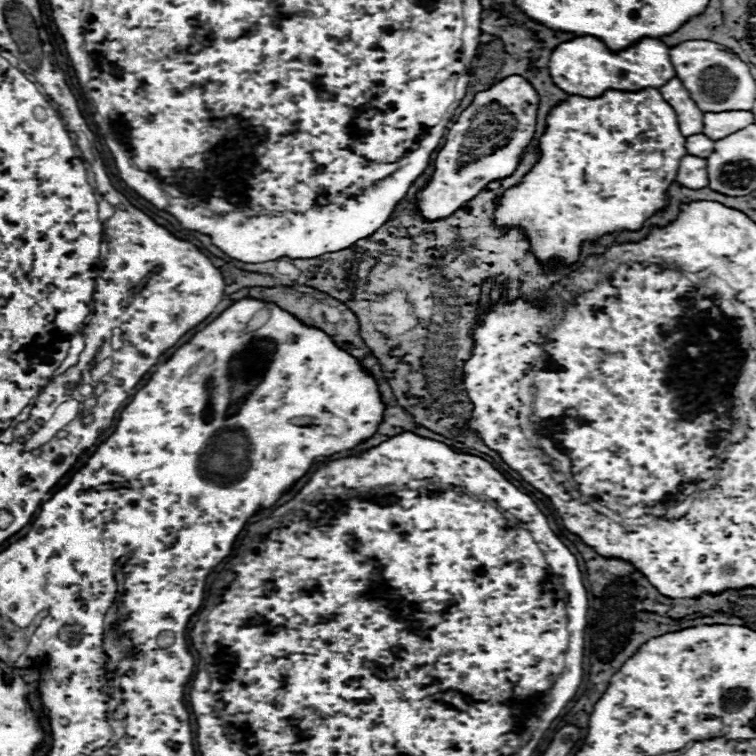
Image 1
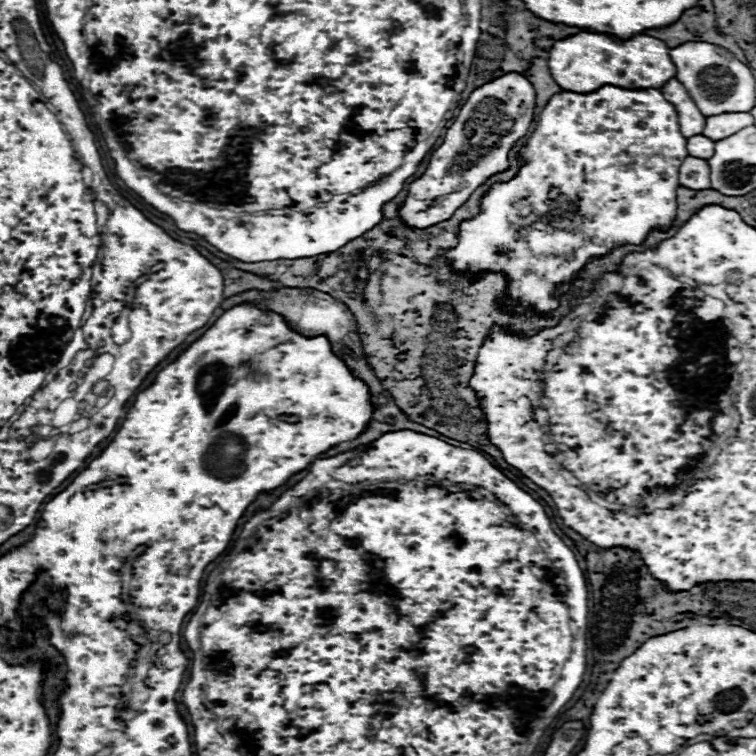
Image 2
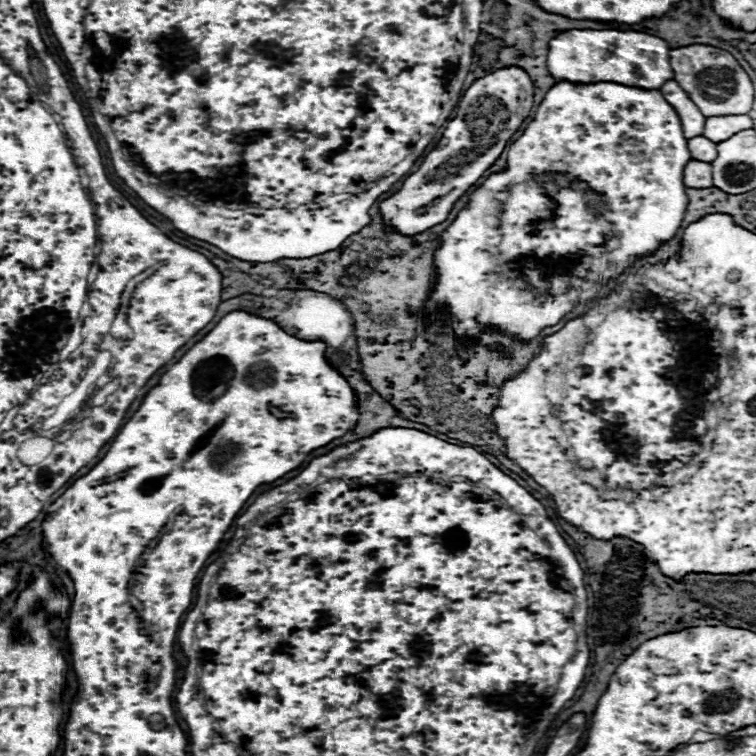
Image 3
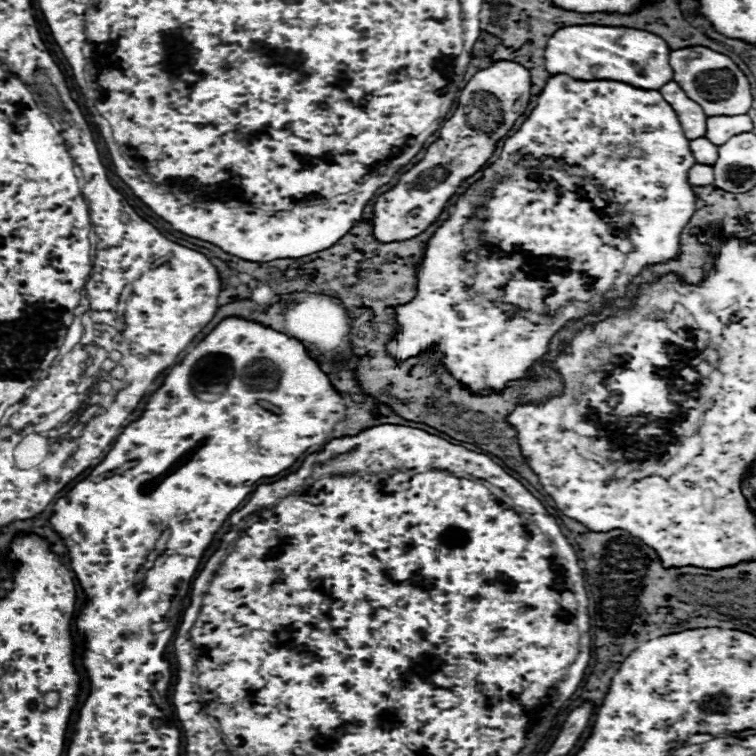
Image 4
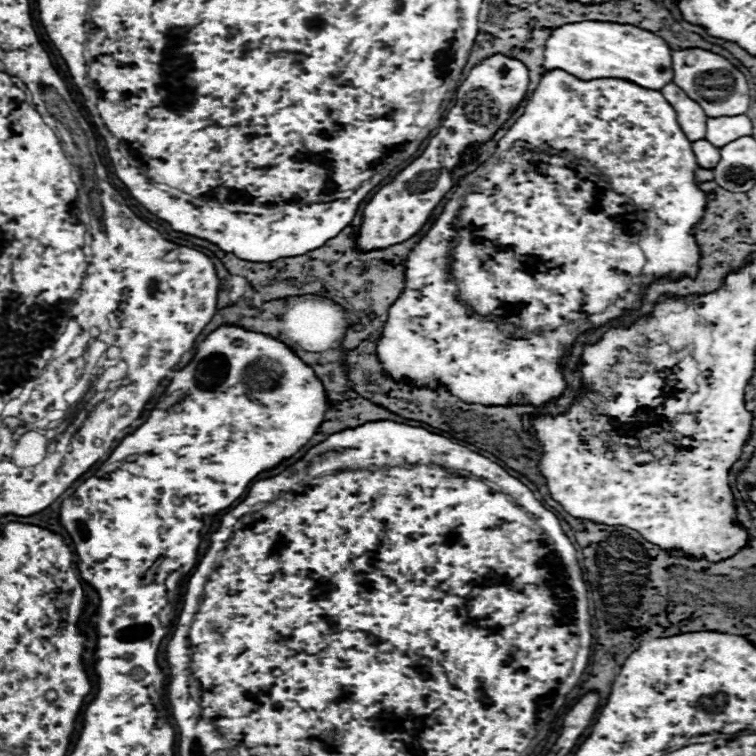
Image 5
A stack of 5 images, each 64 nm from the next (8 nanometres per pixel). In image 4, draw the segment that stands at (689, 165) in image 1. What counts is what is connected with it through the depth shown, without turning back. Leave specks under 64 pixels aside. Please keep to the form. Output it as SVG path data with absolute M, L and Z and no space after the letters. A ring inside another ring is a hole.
M694 164L688 172L688 182L692 186L708 186L714 182L714 174L712 174L712 166L706 164Z

